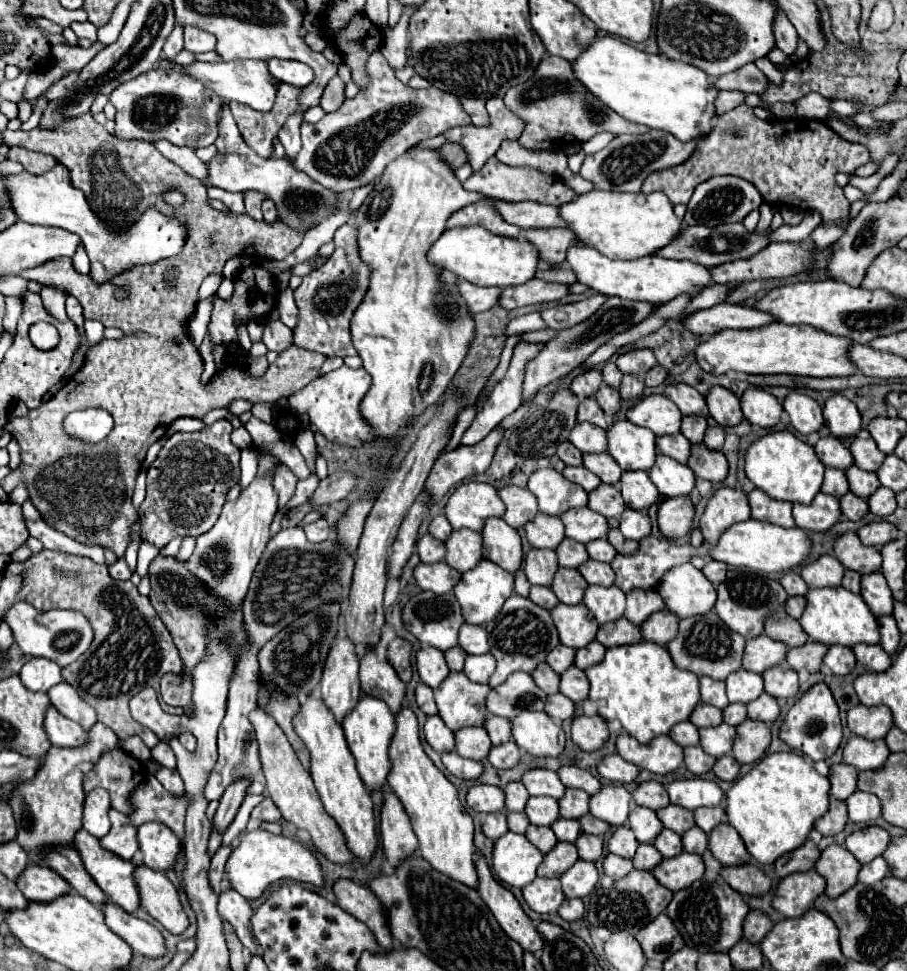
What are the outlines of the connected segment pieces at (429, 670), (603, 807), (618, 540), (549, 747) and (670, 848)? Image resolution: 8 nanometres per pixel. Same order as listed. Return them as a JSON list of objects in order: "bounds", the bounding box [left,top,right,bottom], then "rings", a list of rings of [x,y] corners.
[{"bounds":[417,647,449,689],"rings":[[[423,647],[417,653],[417,671],[421,675],[421,681],[425,685],[429,685],[431,689],[439,687],[449,675],[445,655],[439,649],[433,649],[433,647]]]},{"bounds":[589,785,631,827],"rings":[[[607,785],[591,797],[589,807],[591,815],[599,817],[601,821],[607,821],[613,827],[619,827],[629,819],[629,803],[631,793],[623,785]]]},{"bounds":[607,529,639,555],"rings":[[[611,529],[609,535],[607,535],[607,541],[609,541],[609,543],[617,549],[617,553],[621,553],[621,555],[633,555],[633,553],[639,549],[639,543],[637,543],[637,541],[631,541],[631,539],[625,539],[619,529]]]},{"bounds":[513,711,565,757],"rings":[[[523,711],[513,721],[515,743],[535,757],[559,757],[565,747],[565,733],[547,713]]]},{"bounds":[653,829,683,857],"rings":[[[663,829],[661,835],[655,839],[653,843],[657,847],[657,851],[663,855],[663,857],[675,857],[683,851],[683,841],[681,841],[681,835],[677,835],[675,831],[671,829]]]}]

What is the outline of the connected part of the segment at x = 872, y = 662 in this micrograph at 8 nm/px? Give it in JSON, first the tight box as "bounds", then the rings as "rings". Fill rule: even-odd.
{"bounds":[853,645,891,673],"rings":[[[855,645],[853,647],[853,653],[857,655],[857,661],[863,663],[869,671],[875,671],[875,673],[881,673],[881,671],[887,671],[891,667],[891,657],[883,651],[881,645]]]}

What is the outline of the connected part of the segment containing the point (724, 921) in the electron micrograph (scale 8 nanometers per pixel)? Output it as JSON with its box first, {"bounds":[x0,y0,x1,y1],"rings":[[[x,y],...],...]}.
{"bounds":[667,879,749,953],"rings":[[[699,879],[691,887],[673,893],[673,901],[667,907],[667,915],[685,939],[685,945],[699,953],[727,953],[743,937],[743,921],[749,913],[749,905],[741,893],[733,891],[723,879],[707,881]]]}

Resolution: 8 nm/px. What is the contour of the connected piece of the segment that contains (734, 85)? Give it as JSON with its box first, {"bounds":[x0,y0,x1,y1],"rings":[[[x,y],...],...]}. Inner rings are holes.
{"bounds":[715,63,767,93],"rings":[[[747,63],[747,67],[741,67],[731,75],[721,75],[719,79],[715,79],[715,87],[719,91],[759,93],[763,91],[763,87],[767,87],[767,77],[761,73],[761,69],[755,63]]]}

